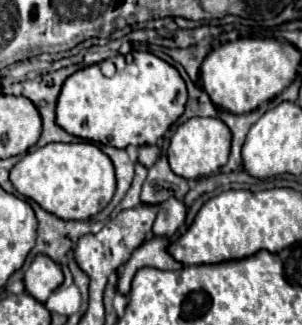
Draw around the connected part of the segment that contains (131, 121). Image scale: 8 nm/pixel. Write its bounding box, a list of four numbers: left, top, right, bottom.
[56,51,186,149]

